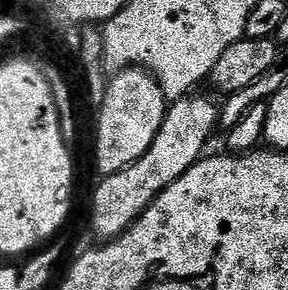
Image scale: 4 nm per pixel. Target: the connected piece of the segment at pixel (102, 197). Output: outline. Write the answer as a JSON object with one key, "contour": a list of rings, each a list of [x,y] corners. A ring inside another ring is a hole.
{"contour":[[[198,95],[182,96],[173,101],[167,107],[164,122],[145,154],[112,177],[104,177],[95,183],[94,200],[90,200],[88,206],[95,212],[100,234],[106,232],[102,240],[120,232],[126,224],[133,226],[163,190],[172,186],[176,178],[180,178],[193,164],[203,159],[207,151],[206,143],[214,127],[220,124],[220,108],[208,97]]]}

